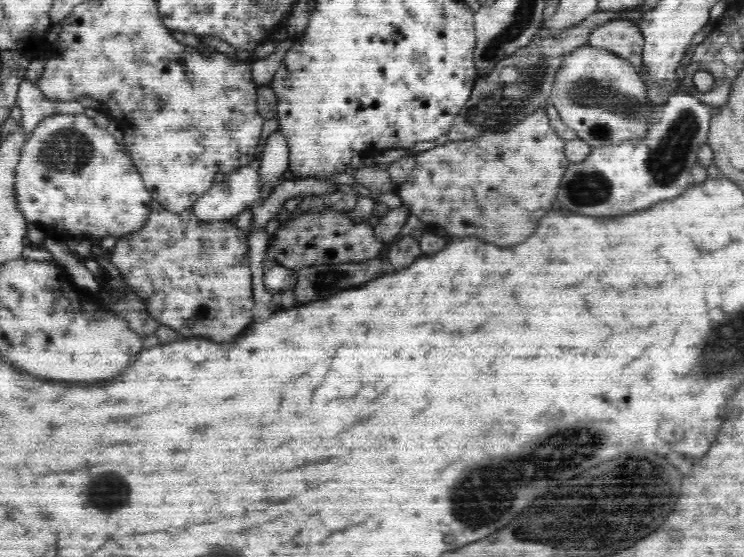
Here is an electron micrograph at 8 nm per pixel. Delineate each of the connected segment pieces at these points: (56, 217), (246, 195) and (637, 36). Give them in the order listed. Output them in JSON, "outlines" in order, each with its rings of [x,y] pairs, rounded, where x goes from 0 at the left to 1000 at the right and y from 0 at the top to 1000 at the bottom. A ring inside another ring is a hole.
{"outlines":[[[[75,203],[48,223],[43,241],[34,248],[27,287],[22,298],[22,370],[35,397],[59,409],[73,409],[91,420],[121,420],[121,424],[172,424],[192,409],[203,382],[204,350],[179,294],[167,262],[160,262],[151,241],[110,205]]],[[[374,214],[356,217],[353,226],[353,241],[349,246],[348,268],[343,273],[343,287],[336,296],[327,298],[323,303],[310,305],[309,311],[302,312],[301,323],[290,327],[285,332],[277,346],[272,348],[269,355],[262,363],[259,372],[259,382],[270,397],[277,399],[293,399],[293,397],[309,397],[313,390],[325,384],[333,370],[344,368],[352,361],[352,325],[349,325],[349,284],[352,284],[352,269],[358,260],[358,248],[375,233]]],[[[823,36],[796,56],[789,83],[815,88],[858,122],[858,104],[863,104],[864,95],[866,61],[855,38]]]]}

